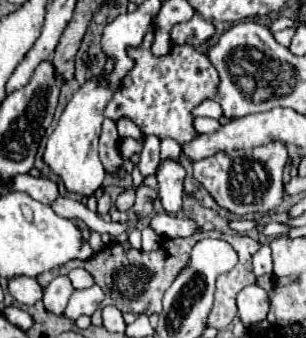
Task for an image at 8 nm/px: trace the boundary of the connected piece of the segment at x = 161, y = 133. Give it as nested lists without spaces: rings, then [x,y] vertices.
[[[152,32],[146,34],[140,48],[132,48],[130,56],[134,58],[136,66],[124,78],[124,88],[116,90],[110,104],[106,106],[106,116],[110,120],[130,118],[144,136],[154,134],[158,138],[174,138],[180,146],[188,140],[194,140],[198,132],[194,130],[194,116],[192,110],[202,100],[212,100],[218,90],[218,72],[210,64],[210,60],[192,46],[172,46],[172,50],[156,58],[150,52]]]

